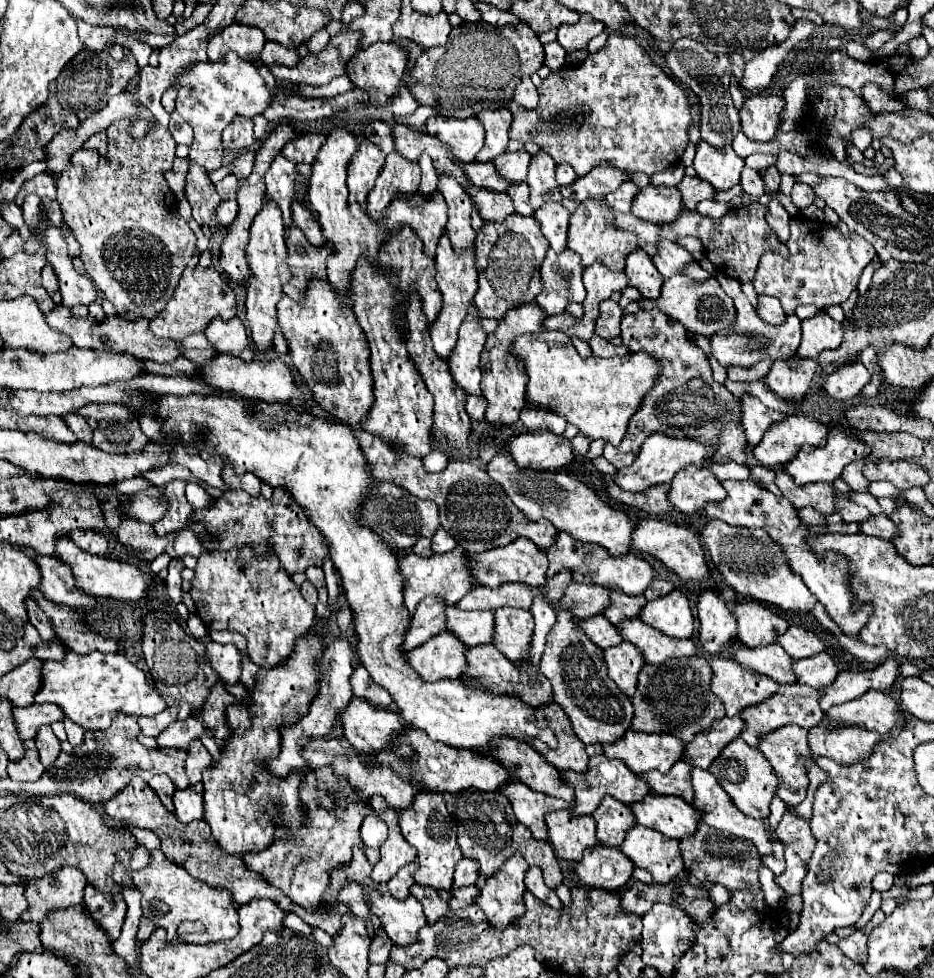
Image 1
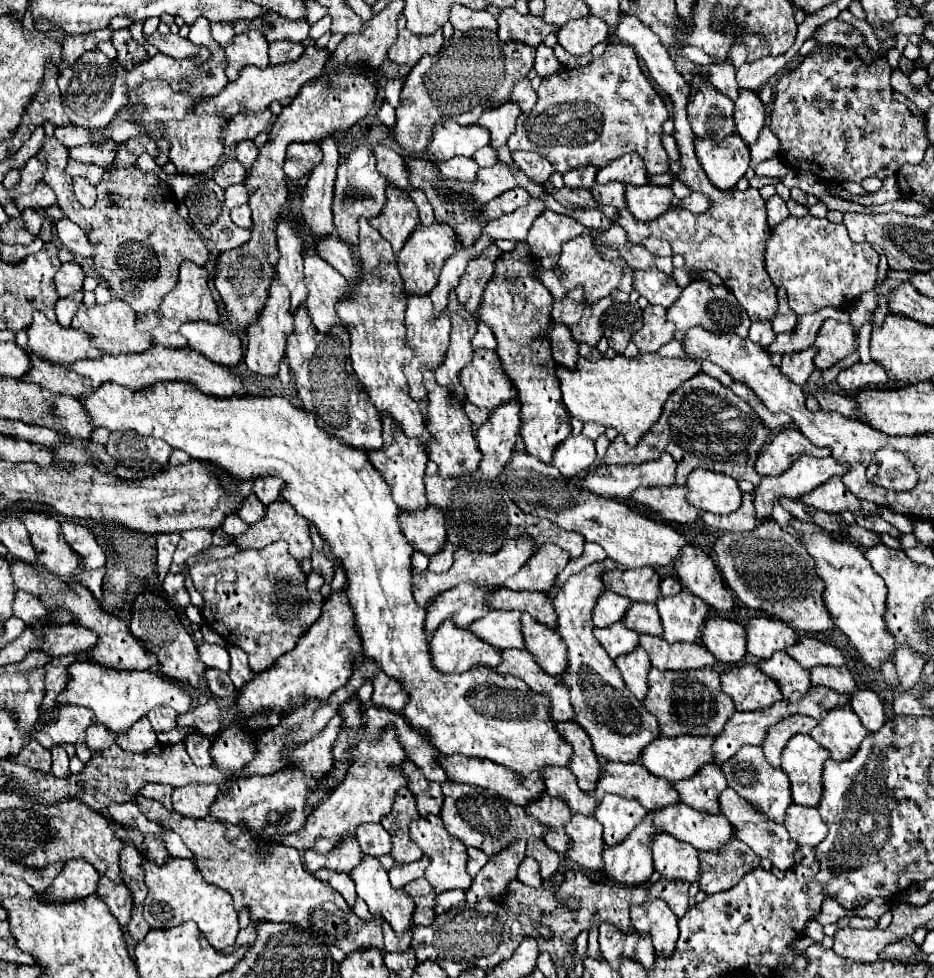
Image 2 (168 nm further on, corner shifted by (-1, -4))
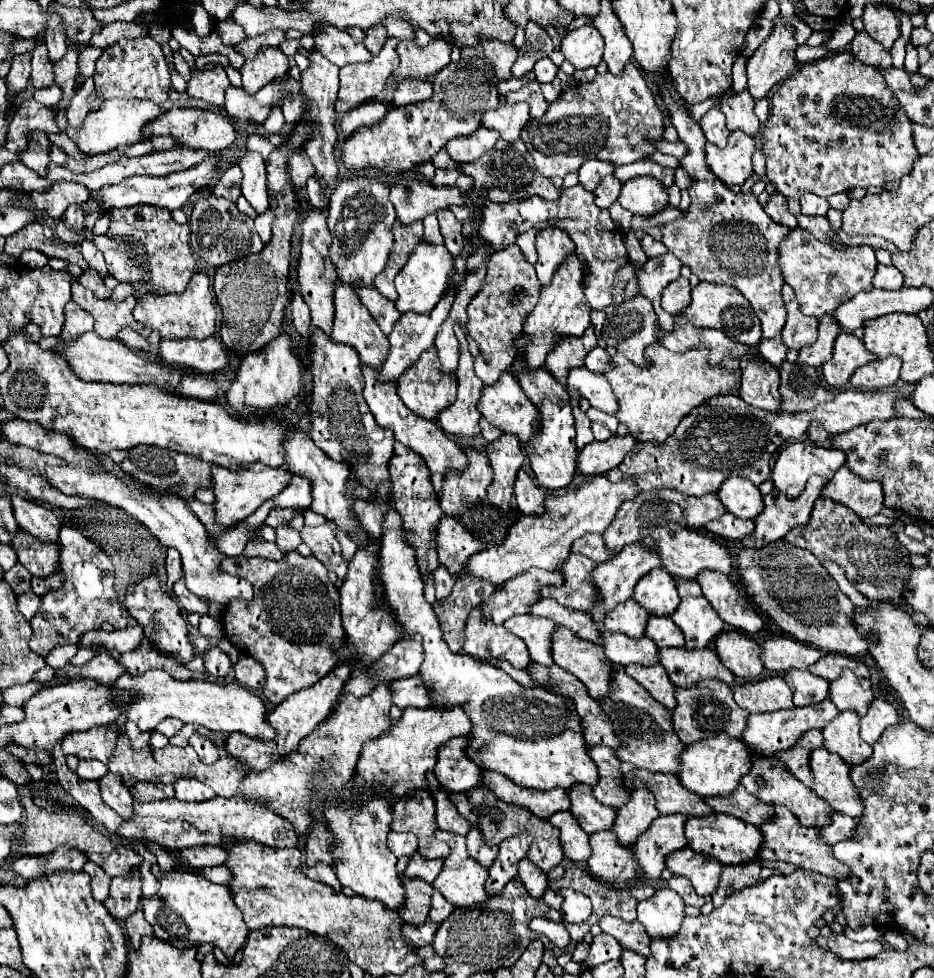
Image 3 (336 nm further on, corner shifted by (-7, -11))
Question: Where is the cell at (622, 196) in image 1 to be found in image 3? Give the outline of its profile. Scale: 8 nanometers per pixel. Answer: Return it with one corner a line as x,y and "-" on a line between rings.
605,176
603,184
599,184
599,188
595,188
595,204
599,208
609,208
613,202
617,202
621,192
621,182
615,180
615,176

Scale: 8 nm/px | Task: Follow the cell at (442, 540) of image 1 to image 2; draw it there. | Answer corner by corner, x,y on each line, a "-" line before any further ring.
445,543
445,549
441,553
429,557
429,571
443,573
443,571
451,569
451,565
453,565
453,551
455,551
455,545

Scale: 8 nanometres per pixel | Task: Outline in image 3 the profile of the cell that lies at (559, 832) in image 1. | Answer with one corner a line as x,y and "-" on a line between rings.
601,830
589,836
591,858
587,866
595,878
605,884
621,884
637,876
639,864
631,848
621,846
611,830

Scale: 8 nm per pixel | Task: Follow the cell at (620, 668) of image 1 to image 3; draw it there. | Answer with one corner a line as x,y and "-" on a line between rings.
631,664
625,668
625,672
635,678
657,702
661,702
665,708
675,708
675,698
673,698
673,684
663,670
661,664
653,666
641,666
641,664

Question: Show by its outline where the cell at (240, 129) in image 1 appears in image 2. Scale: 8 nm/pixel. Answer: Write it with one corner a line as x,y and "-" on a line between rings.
241,141
237,143
237,161
245,167
247,175
251,173
251,165
257,159
257,147
253,141

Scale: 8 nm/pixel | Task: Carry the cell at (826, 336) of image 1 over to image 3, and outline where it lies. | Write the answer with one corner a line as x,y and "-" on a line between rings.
839,334
835,340
835,348
833,348
833,356
831,360
827,360
821,370
825,380
831,386
843,386
847,384
851,372
859,366
869,364
871,360
875,360
865,344
855,336
855,334

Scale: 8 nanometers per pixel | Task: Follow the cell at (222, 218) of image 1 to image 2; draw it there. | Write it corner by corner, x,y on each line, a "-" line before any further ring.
241,205
241,207
235,207
231,211
231,219
239,225
239,227
247,227
251,225
251,209
247,205

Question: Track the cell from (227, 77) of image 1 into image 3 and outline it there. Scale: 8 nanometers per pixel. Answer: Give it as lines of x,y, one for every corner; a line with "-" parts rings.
113,98
113,100
105,100
101,110
97,112
91,112
85,122
83,122
83,128
81,130
73,130
73,128
65,128
67,136
87,154
101,154
101,152
107,152
107,150
115,150
119,146
127,146
127,144
135,144
135,142
147,142
151,140
151,136
145,136
143,130
145,126
167,114
167,110
159,108
157,104
153,104
151,100
137,100
137,98

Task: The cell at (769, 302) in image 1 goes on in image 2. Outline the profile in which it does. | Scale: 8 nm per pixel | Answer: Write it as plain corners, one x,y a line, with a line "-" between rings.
779,287
777,297
779,297
779,313
773,317
773,331
775,333
791,333
797,325
797,319
795,319
795,313
789,309
785,289

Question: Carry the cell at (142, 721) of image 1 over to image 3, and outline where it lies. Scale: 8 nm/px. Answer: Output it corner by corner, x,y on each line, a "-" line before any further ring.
167,718
167,720
163,720
155,730
157,732
161,732
161,734
165,734
165,736
175,736
179,730
183,728
183,722
181,720
175,720
175,718

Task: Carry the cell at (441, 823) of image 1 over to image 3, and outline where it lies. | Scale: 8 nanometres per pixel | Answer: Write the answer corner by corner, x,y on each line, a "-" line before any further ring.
453,836
453,840
449,838
449,846
451,852
445,858
443,870
435,878
433,888
439,890
451,904
459,908
487,900
487,870
469,858
465,838

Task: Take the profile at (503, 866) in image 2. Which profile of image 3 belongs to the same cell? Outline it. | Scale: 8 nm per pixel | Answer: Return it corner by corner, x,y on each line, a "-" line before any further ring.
519,834
513,838
503,840
503,844
499,844
499,854
489,870
489,882
485,886
489,896
497,896
503,886
513,880
517,876
517,864
527,858
527,852
531,848
531,836
527,834

